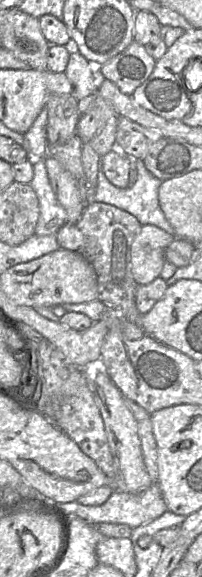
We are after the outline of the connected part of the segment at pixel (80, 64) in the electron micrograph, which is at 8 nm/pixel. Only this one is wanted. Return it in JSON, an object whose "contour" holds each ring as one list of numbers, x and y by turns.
{"contour":[[70,49,65,74,72,85,72,95,80,100,98,91,98,71,76,49]]}

